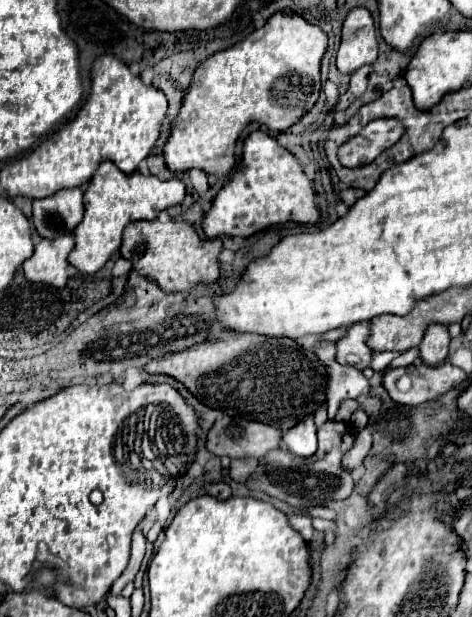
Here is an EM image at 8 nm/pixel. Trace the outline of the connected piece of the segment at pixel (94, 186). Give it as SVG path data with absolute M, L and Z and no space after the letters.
M102 162L102 166L96 170L94 178L90 180L88 190L84 192L84 208L86 208L86 214L84 214L84 220L74 230L76 246L70 252L68 262L74 268L78 268L80 272L84 272L84 274L98 272L112 258L112 254L120 250L120 246L122 246L122 232L124 232L124 228L130 222L136 222L136 220L156 220L162 210L168 210L168 208L180 204L184 200L184 196L186 196L186 188L184 188L184 184L178 178L172 178L172 180L162 182L156 176L142 176L140 172L124 174L112 162Z

